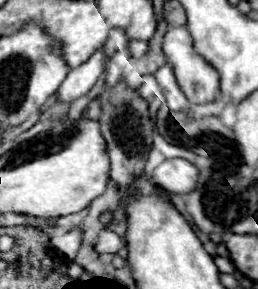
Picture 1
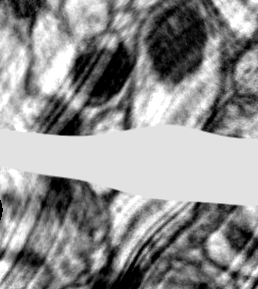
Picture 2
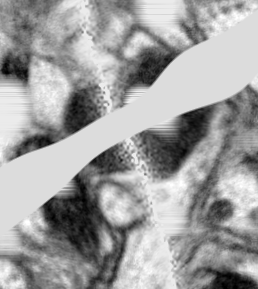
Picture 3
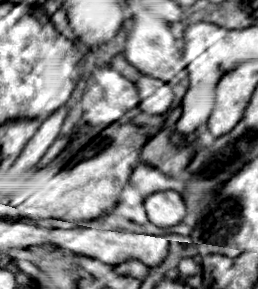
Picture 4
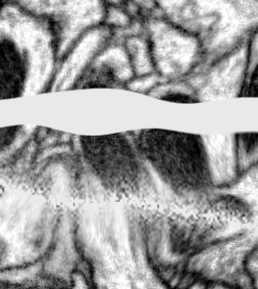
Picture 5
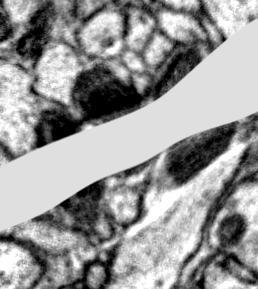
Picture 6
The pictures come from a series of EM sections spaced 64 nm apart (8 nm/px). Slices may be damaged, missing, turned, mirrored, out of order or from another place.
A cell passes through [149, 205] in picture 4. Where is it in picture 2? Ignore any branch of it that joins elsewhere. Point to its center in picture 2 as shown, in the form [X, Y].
[110, 126]

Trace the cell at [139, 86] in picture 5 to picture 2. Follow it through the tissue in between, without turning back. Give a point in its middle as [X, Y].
[121, 19]

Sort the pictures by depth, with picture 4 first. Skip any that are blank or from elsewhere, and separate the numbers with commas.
4, 1, 5, 3, 6, 2

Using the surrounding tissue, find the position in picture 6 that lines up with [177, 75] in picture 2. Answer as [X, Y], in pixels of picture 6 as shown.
[194, 166]

